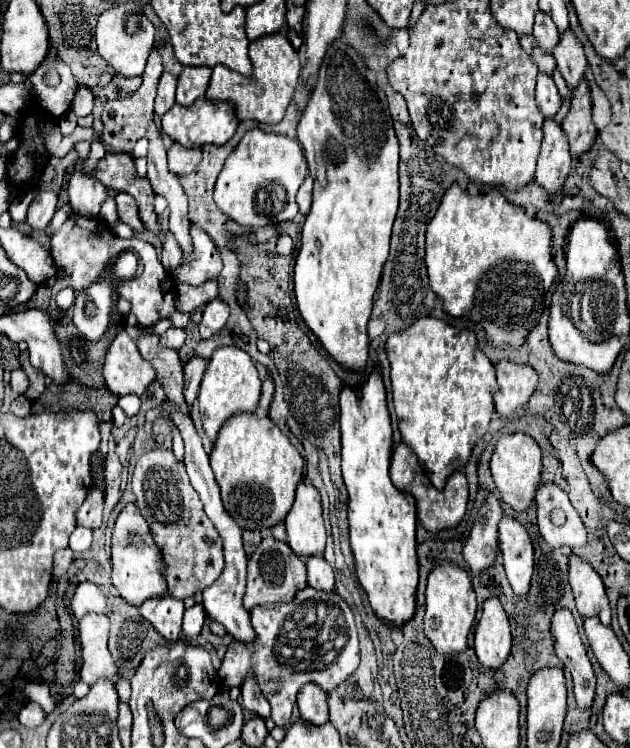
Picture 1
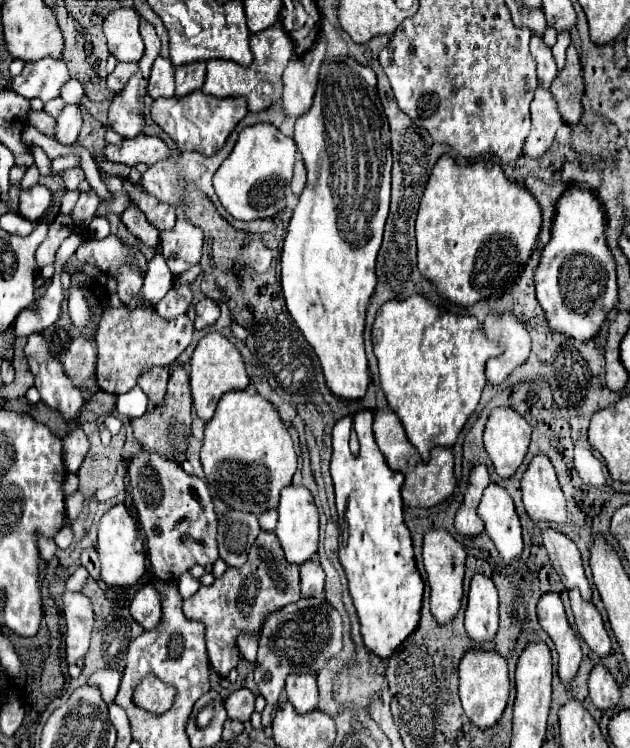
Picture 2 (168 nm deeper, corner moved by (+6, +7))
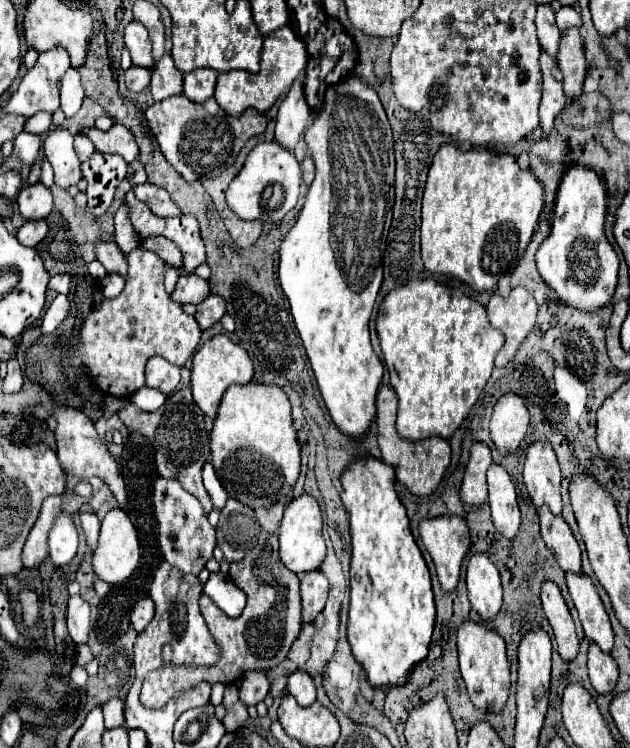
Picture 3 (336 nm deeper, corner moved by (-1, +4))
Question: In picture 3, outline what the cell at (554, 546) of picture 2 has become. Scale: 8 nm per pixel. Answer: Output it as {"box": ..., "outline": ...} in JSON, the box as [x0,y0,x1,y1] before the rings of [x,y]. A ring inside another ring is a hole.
{"box":[537,505,581,573],"outline":[[[547,505],[537,507],[539,523],[541,523],[541,537],[545,545],[553,551],[559,567],[563,571],[581,573],[581,551],[579,543],[575,541],[567,521],[561,515],[551,513]]]}

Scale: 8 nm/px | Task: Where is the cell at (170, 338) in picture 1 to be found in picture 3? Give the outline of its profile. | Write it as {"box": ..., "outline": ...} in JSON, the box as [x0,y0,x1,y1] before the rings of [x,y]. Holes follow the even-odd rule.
{"box":[171,273,209,303],"outline":[[[181,273],[179,277],[179,283],[177,283],[177,289],[175,293],[171,295],[173,301],[177,303],[201,303],[207,295],[209,295],[209,283],[197,275],[189,275],[189,273]]]}

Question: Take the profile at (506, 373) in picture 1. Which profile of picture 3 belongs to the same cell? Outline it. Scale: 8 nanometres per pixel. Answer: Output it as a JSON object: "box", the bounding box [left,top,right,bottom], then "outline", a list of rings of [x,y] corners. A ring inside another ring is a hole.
{"box":[487,287,537,367],"outline":[[[513,287],[507,297],[501,297],[499,291],[491,293],[487,303],[489,323],[495,329],[501,329],[507,337],[505,345],[495,357],[495,367],[505,367],[513,361],[521,341],[535,325],[537,303],[525,287]]]}

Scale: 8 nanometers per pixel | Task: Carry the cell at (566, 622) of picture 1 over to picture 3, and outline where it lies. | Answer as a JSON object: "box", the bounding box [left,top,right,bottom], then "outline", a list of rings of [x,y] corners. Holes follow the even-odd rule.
{"box":[541,581,579,661],"outline":[[[545,581],[541,585],[541,603],[543,603],[543,611],[553,627],[559,655],[565,661],[575,659],[577,649],[579,649],[579,639],[575,633],[571,613],[567,609],[567,603],[565,603],[559,587],[553,581]]]}

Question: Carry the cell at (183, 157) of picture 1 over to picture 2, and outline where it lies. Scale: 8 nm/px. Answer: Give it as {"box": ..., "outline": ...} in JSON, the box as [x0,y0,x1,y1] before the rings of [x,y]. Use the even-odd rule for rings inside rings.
{"box":[104,136,170,166],"outline":[[[136,136],[128,138],[122,146],[110,146],[106,144],[104,156],[114,162],[136,166],[138,162],[144,162],[148,166],[166,160],[170,156],[170,148],[154,136]]]}

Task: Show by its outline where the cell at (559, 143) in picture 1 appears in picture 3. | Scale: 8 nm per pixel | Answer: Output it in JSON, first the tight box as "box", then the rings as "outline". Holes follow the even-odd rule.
{"box":[539,51,565,133],"outline":[[[545,51],[539,59],[541,73],[543,73],[543,97],[539,105],[539,117],[541,117],[541,129],[543,133],[551,133],[553,121],[559,115],[559,111],[565,107],[565,95],[563,95],[563,83],[561,83],[561,71],[559,65],[551,55]]]}

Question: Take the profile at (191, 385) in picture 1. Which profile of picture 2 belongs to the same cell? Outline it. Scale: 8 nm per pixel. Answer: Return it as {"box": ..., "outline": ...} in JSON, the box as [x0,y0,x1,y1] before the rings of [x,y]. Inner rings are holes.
{"box":[132,366,192,458],"outline":[[[178,366],[172,374],[170,374],[170,384],[168,384],[168,394],[164,398],[164,402],[156,408],[152,408],[150,412],[146,412],[140,418],[132,420],[132,428],[134,428],[134,436],[138,438],[138,442],[142,442],[144,450],[156,450],[160,452],[164,458],[172,458],[174,452],[184,452],[186,446],[186,436],[190,434],[190,408],[192,408],[192,394],[190,394],[190,378],[184,366]]]}

